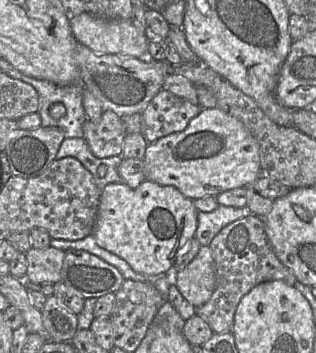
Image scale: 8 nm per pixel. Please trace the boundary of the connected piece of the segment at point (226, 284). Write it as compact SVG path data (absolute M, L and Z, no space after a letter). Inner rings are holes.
M253 214L223 227L209 247L215 264L216 285L210 299L196 308L196 314L208 323L214 333L232 332L238 303L254 286L275 280L294 286L297 281L292 271L274 254L263 219Z

